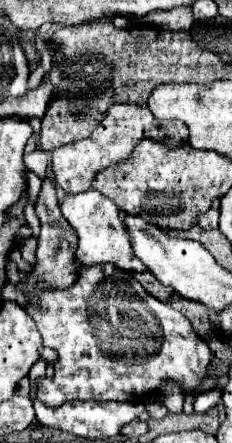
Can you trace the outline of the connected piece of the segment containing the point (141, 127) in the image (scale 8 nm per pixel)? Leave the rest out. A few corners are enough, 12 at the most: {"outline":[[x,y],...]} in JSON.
{"outline":[[112,104],[86,140],[52,154],[56,184],[88,190],[142,136],[186,142],[180,120]]}

